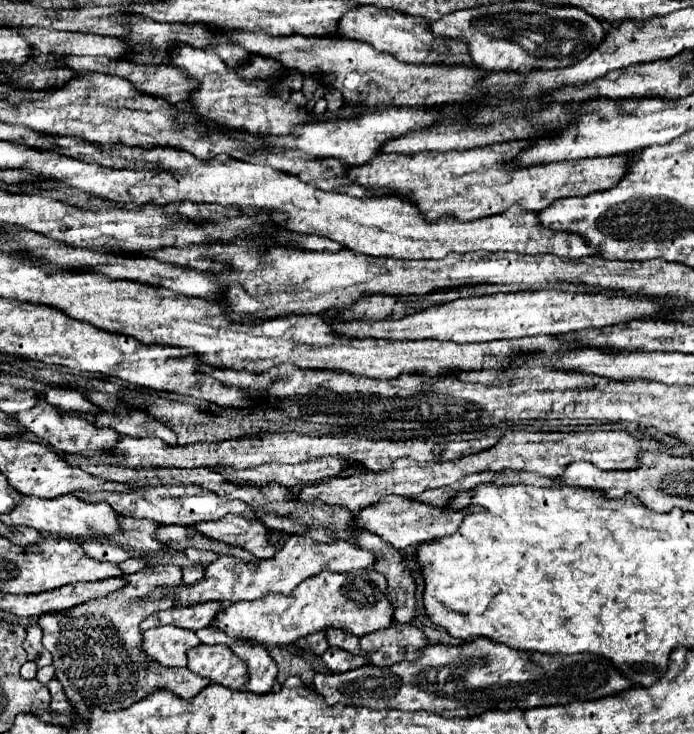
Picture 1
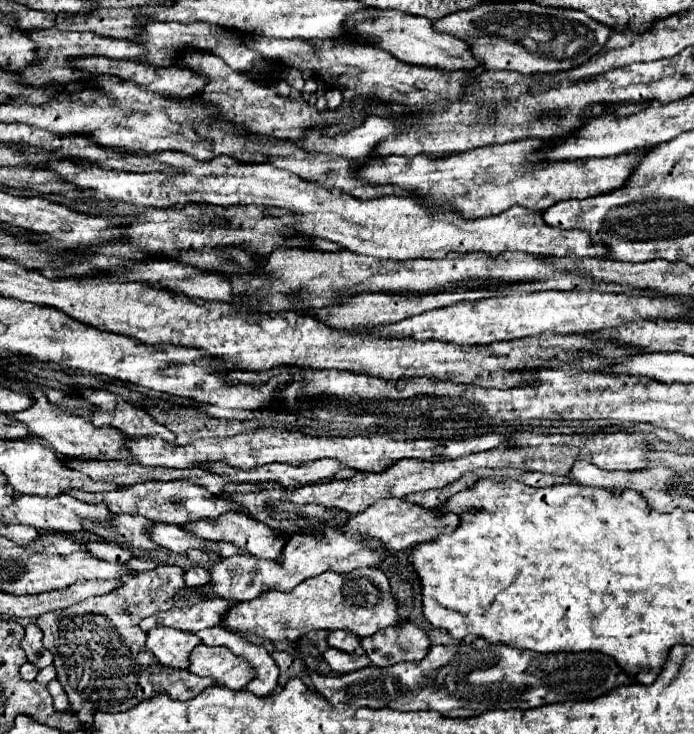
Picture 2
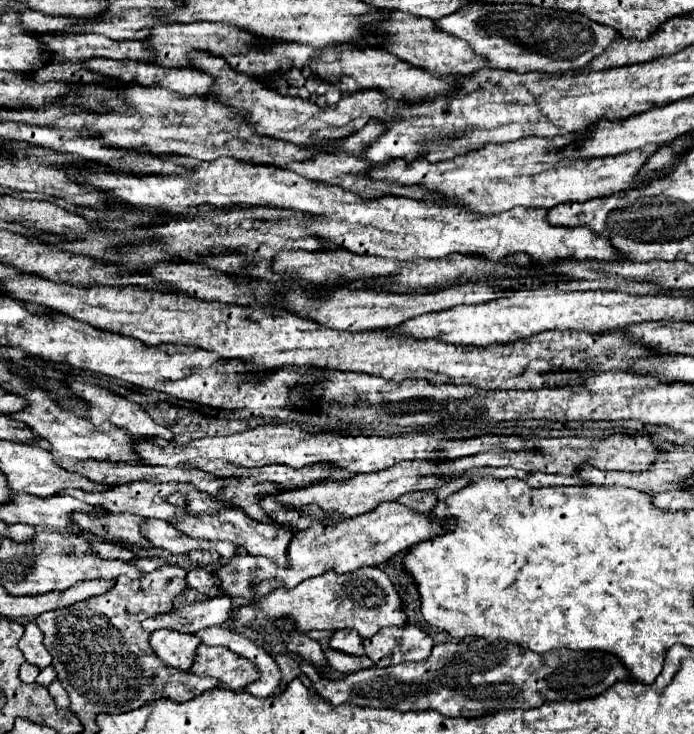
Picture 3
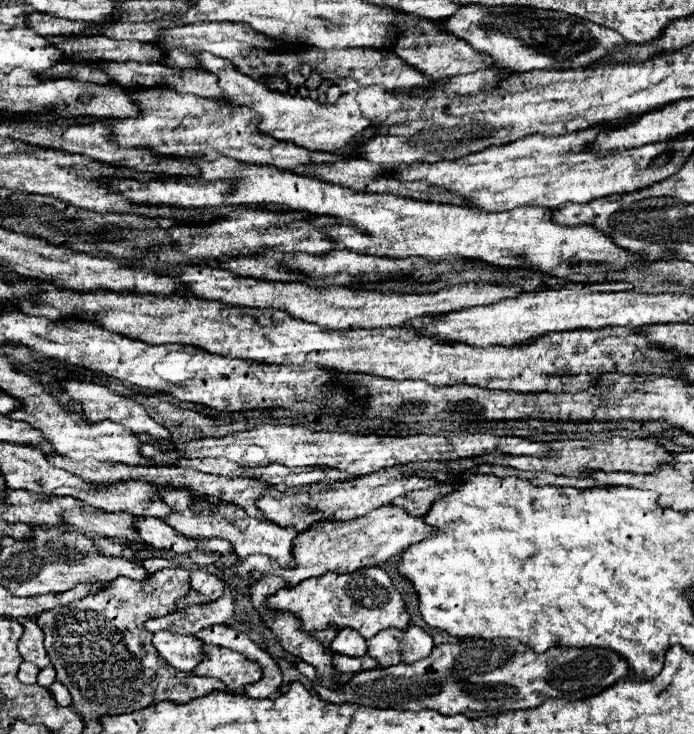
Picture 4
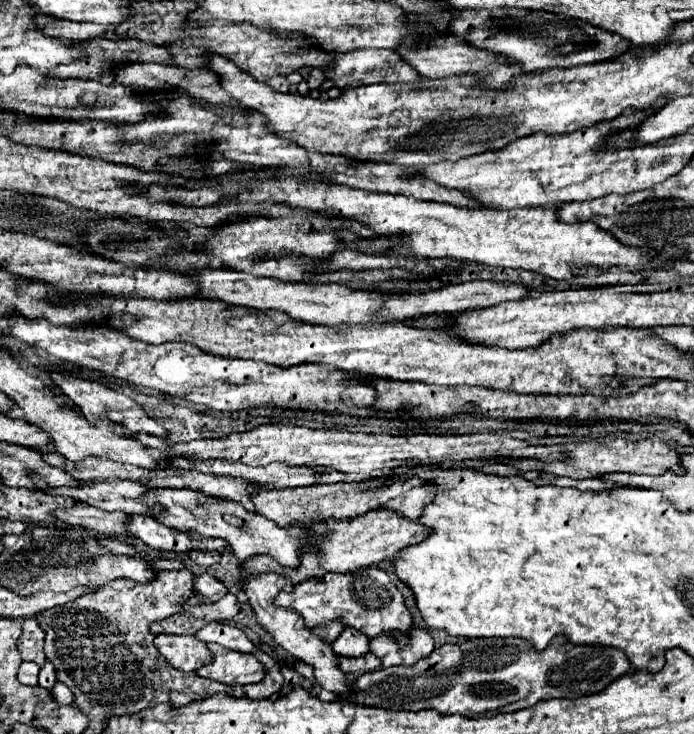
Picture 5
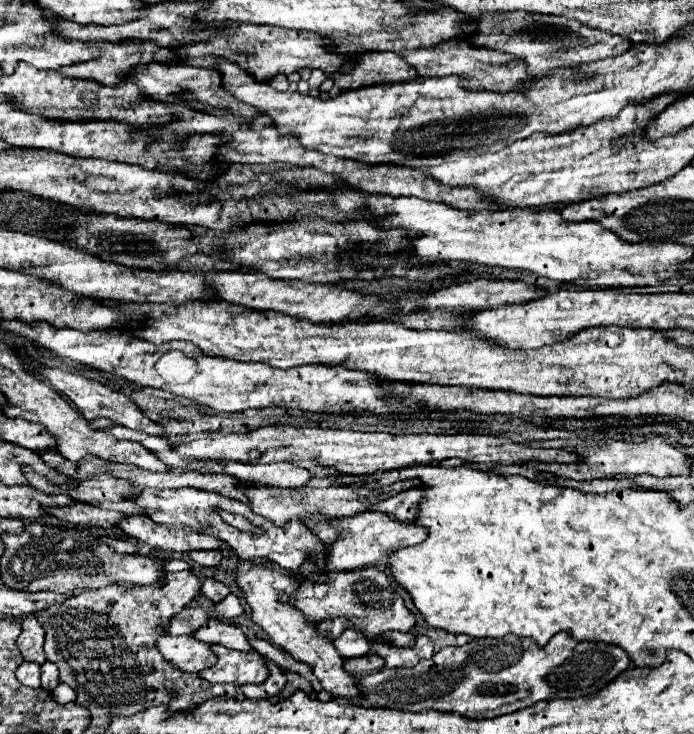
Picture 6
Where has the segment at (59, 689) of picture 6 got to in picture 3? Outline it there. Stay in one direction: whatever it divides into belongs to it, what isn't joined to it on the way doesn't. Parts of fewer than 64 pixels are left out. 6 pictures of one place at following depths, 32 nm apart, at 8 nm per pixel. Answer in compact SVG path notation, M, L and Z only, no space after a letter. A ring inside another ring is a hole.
M54 680L50 686L48 686L48 690L50 690L50 696L54 698L54 702L56 702L56 706L58 708L68 708L68 694L66 694L66 690L62 688L62 684L58 682L58 680Z

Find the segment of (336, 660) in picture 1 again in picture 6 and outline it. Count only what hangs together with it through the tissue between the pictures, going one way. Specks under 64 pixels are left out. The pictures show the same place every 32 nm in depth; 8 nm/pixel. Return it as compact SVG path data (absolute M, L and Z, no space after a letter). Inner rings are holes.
M370 652L368 656L360 656L360 658L352 658L352 660L344 660L344 668L346 670L350 670L350 674L354 674L354 676L364 676L364 674L370 674L370 672L376 672L376 670L380 670L384 664L382 664L384 660L378 656L378 654L374 654L374 652Z

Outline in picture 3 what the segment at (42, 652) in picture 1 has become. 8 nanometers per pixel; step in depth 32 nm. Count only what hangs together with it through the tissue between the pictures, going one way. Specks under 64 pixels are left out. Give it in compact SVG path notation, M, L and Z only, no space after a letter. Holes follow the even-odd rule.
M34 622L26 624L26 632L20 638L18 646L24 652L26 662L30 662L30 664L34 664L38 668L46 668L46 666L52 664L52 656L42 644L42 632L40 632L40 628Z

